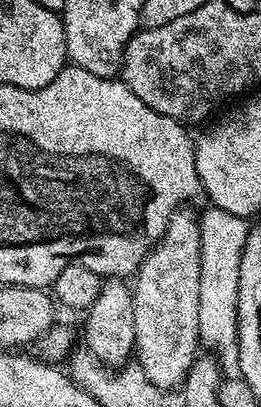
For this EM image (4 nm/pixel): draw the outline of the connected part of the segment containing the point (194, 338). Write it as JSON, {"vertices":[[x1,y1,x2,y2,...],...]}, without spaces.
{"vertices":[[190,207,174,213,164,235,143,259,132,281,136,307,136,361,142,366,146,380,161,389,178,388,190,374,200,353,197,325,201,267,199,218]]}

